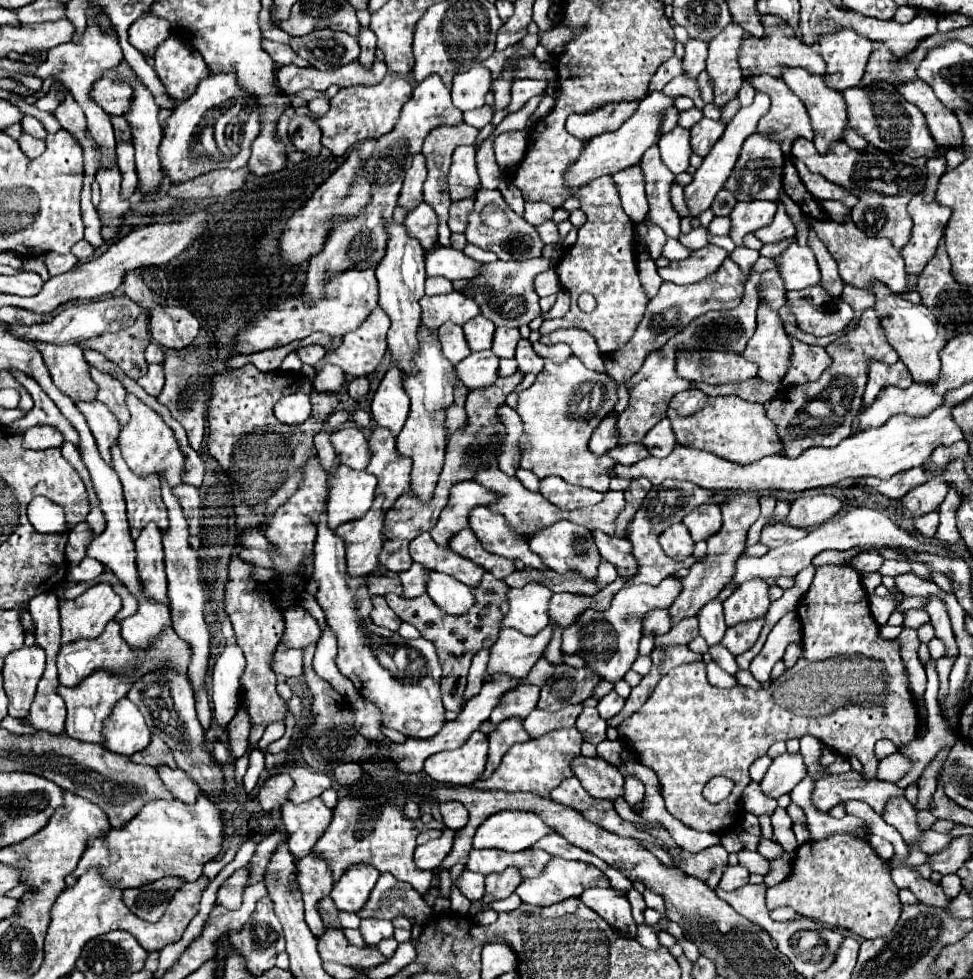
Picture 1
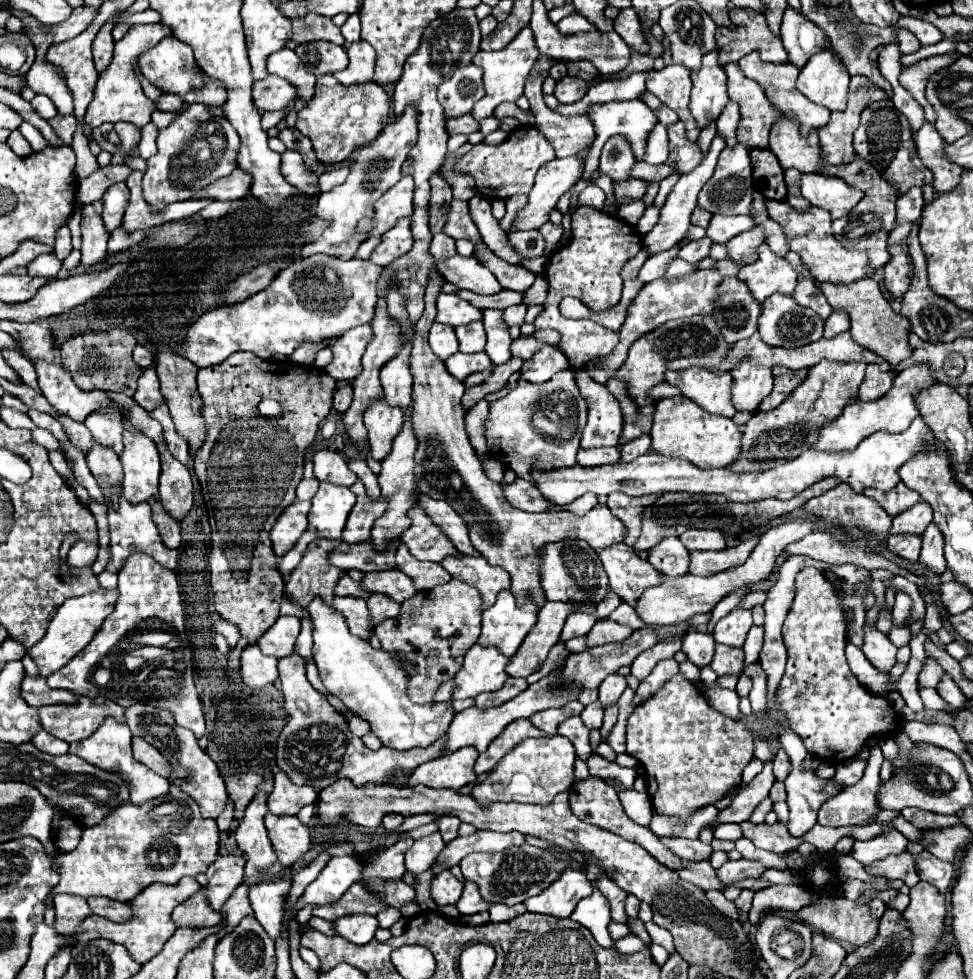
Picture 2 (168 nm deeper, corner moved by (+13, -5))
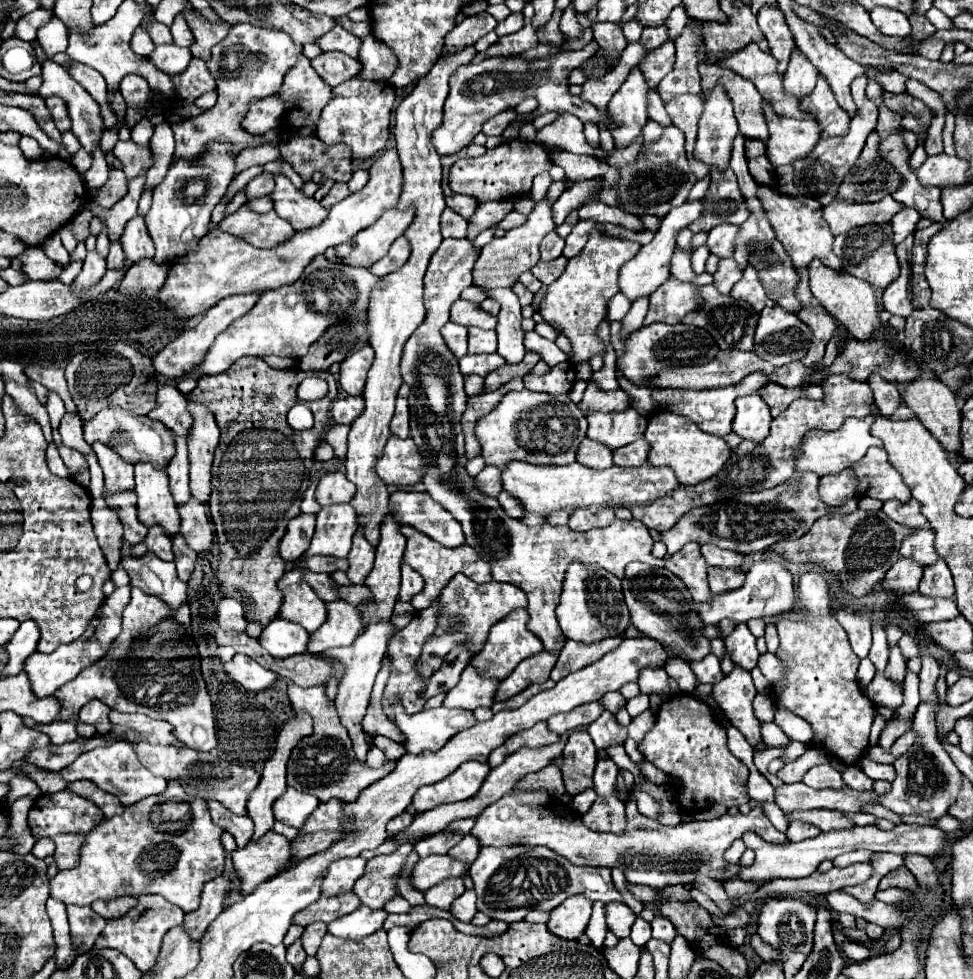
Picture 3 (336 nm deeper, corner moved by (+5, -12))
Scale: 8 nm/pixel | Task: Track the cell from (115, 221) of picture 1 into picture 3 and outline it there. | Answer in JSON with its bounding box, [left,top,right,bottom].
[72,251,106,293]

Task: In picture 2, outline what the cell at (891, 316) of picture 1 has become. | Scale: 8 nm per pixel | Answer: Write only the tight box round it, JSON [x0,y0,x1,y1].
[820,278,912,372]

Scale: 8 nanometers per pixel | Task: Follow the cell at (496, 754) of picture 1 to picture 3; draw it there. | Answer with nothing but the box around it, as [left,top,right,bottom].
[490,723,558,767]

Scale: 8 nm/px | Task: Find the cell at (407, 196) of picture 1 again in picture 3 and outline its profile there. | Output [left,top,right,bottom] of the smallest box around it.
[336,211,414,267]

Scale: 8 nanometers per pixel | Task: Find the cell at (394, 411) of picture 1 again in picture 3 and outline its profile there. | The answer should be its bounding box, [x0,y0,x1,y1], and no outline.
[376,437,426,487]

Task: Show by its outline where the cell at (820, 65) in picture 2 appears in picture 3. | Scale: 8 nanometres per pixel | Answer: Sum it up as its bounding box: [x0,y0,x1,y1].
[800,77,850,139]

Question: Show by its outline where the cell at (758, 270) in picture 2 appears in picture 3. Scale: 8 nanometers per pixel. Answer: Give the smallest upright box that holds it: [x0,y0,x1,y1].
[730,265,774,311]

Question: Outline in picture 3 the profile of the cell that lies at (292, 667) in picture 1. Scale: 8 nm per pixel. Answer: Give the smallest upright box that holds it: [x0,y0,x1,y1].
[224,653,276,691]

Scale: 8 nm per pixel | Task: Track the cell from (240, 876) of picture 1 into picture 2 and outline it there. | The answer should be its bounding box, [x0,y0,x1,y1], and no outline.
[174,888,222,926]

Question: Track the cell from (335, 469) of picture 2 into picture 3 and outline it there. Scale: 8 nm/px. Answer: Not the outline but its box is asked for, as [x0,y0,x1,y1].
[316,471,356,507]

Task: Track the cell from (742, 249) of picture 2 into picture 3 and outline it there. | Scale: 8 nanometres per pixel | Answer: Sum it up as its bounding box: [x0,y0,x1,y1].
[712,257,742,295]

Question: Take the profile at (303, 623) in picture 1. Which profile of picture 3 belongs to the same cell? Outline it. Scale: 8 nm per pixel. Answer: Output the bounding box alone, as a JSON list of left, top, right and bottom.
[258,619,308,659]

